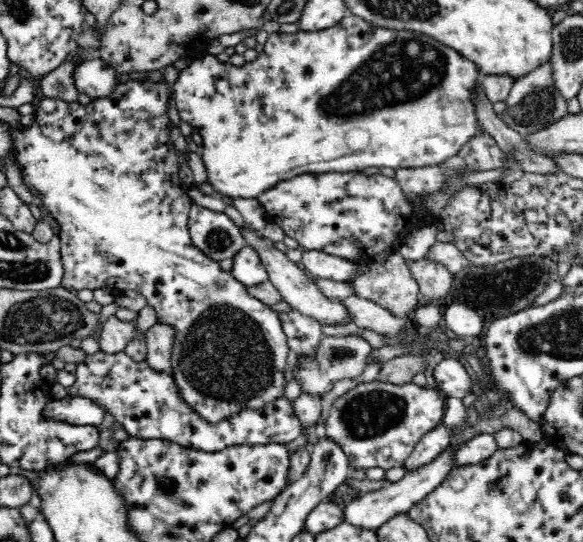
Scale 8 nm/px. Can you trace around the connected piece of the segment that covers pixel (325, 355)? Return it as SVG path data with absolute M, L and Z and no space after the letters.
M323 334L323 339L317 347L315 358L310 357L295 357L300 366L293 373L292 379L296 379L301 383L302 393L307 395L320 395L323 397L325 393L329 393L333 389L333 385L337 381L343 379L357 379L365 366L367 365L367 357L371 353L372 348L369 343L356 334L341 335L341 337L329 337Z

